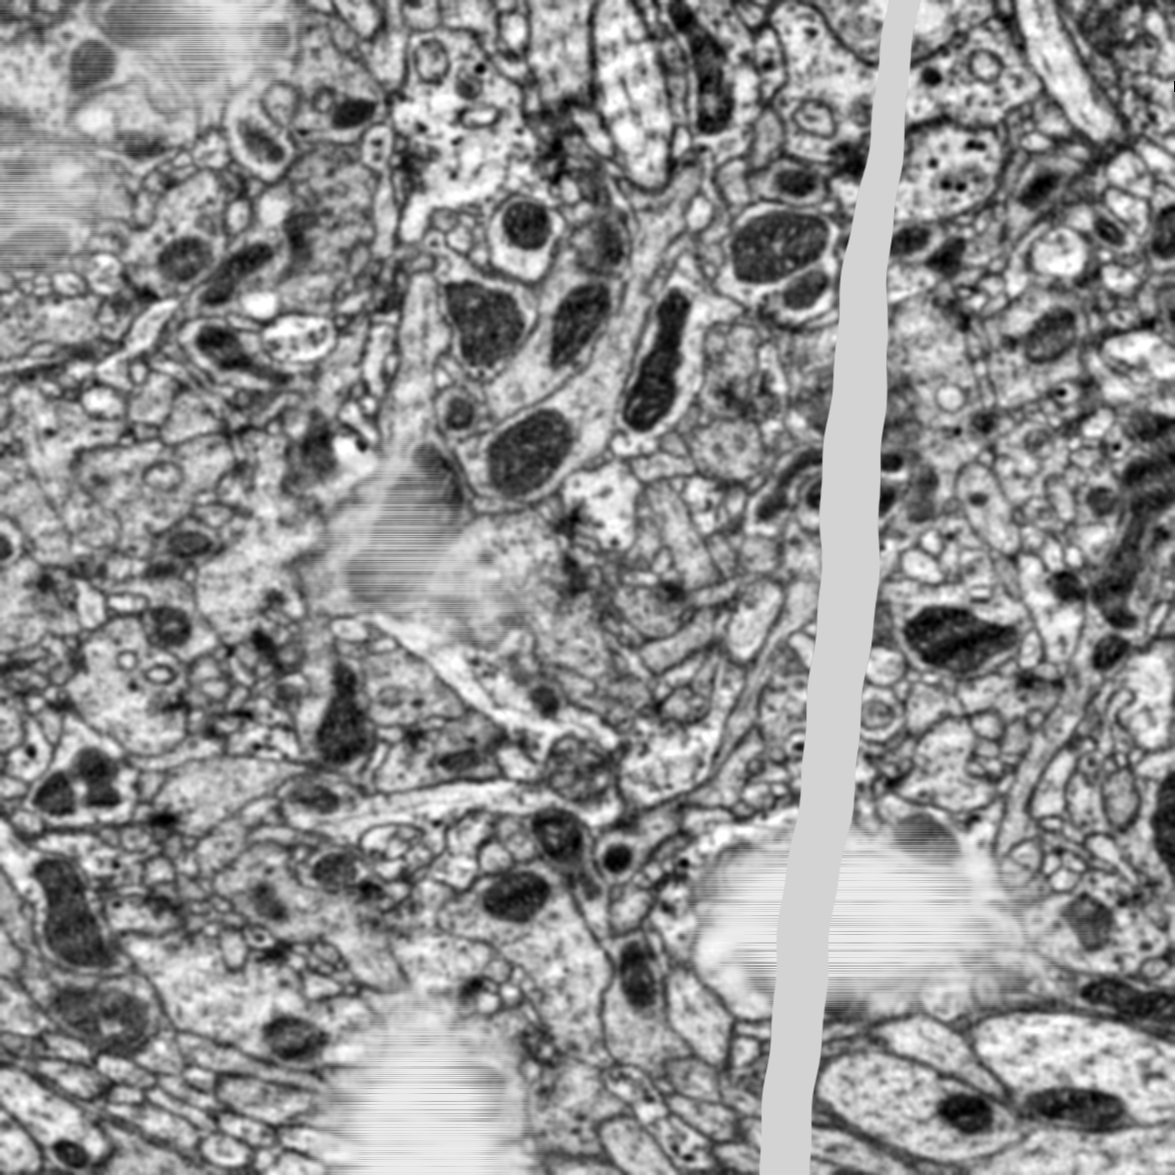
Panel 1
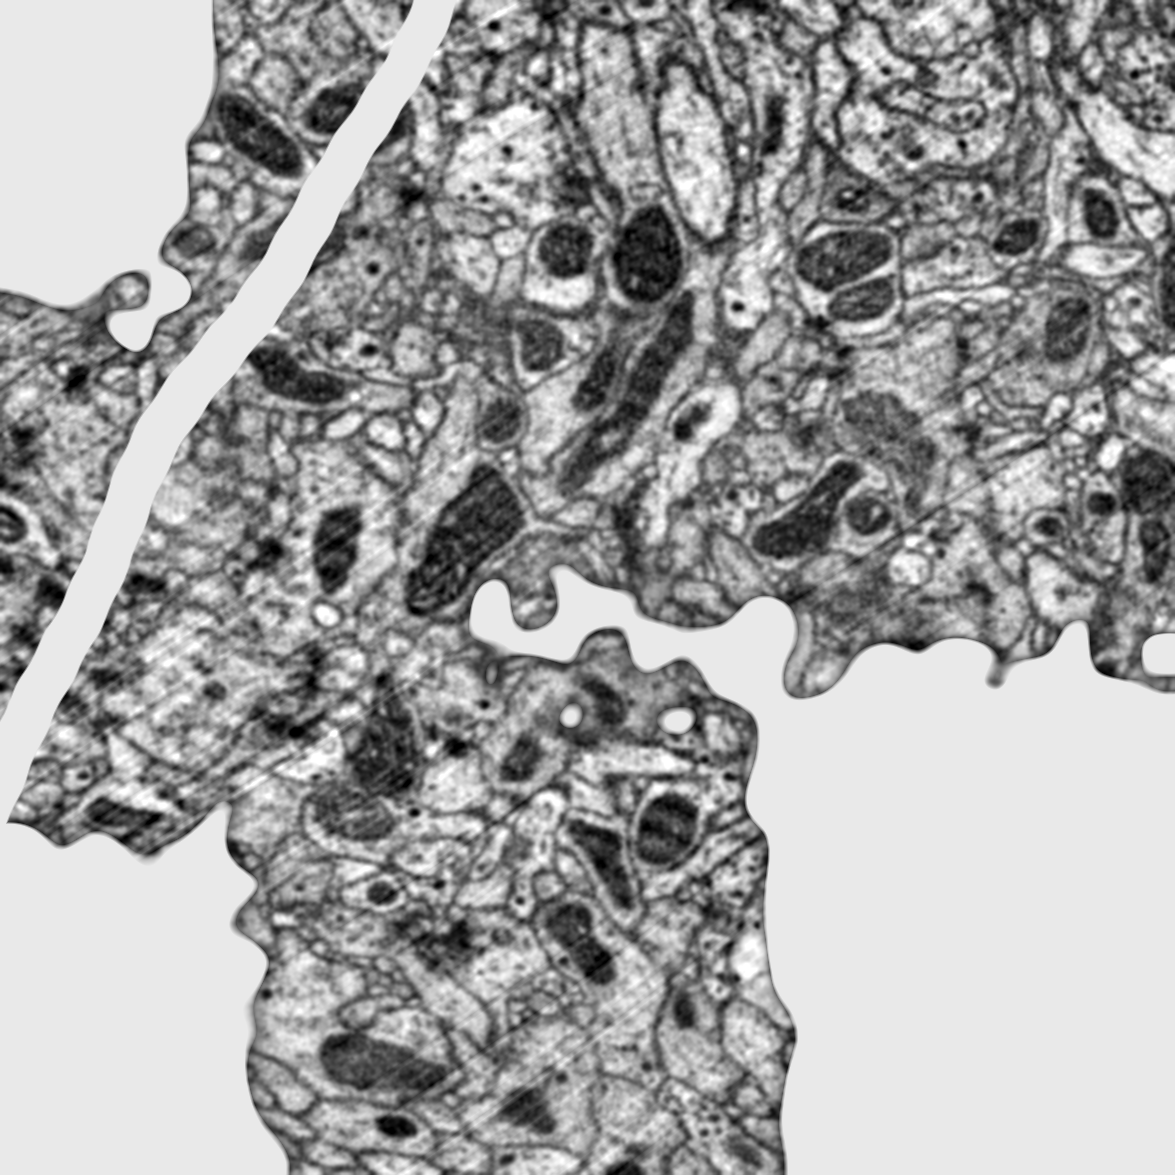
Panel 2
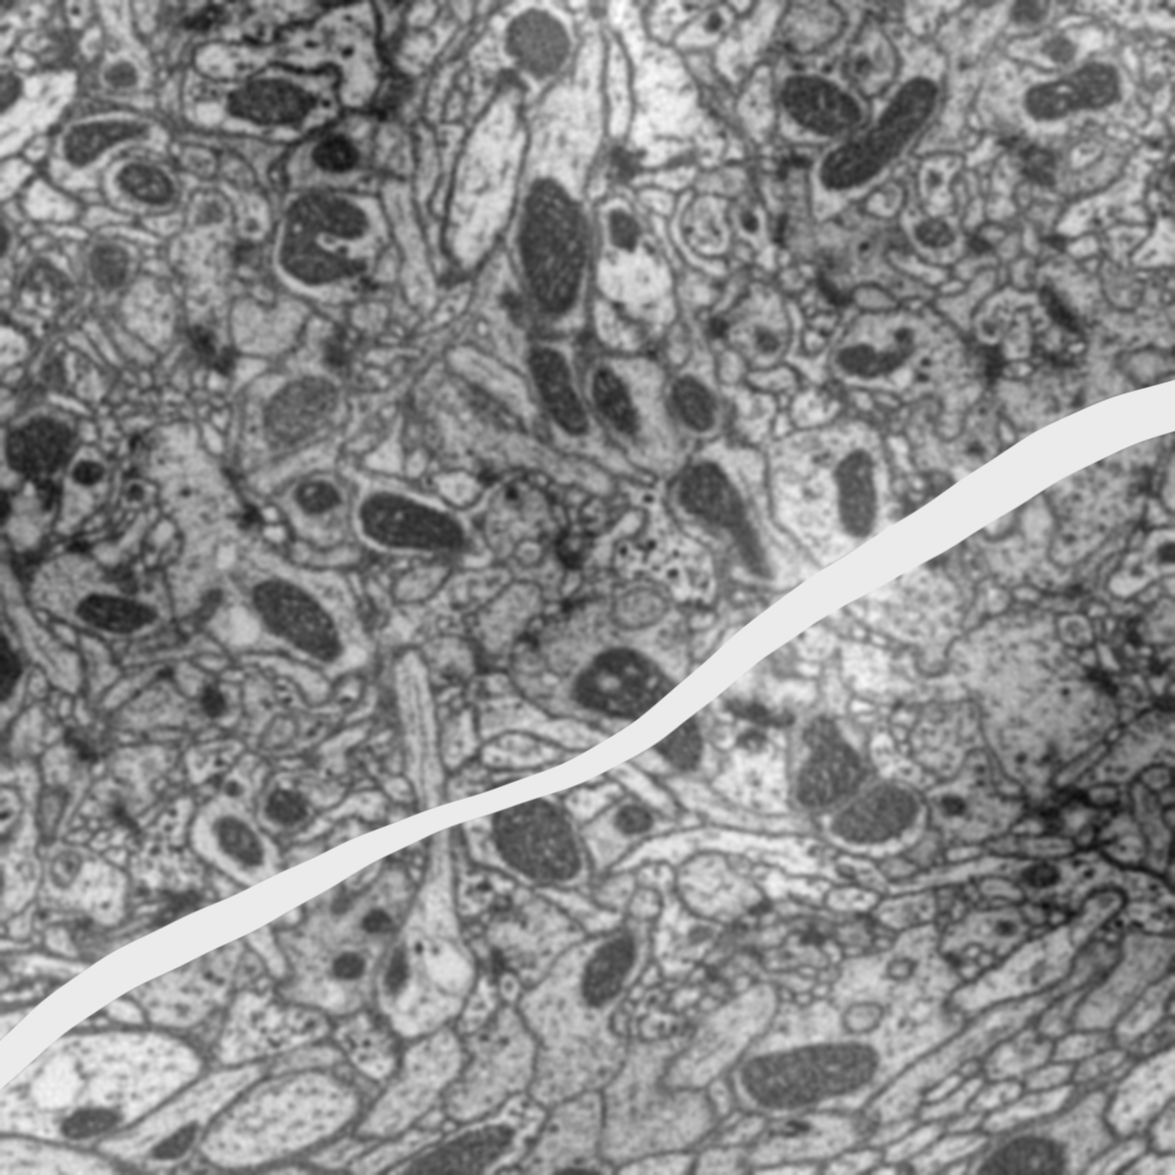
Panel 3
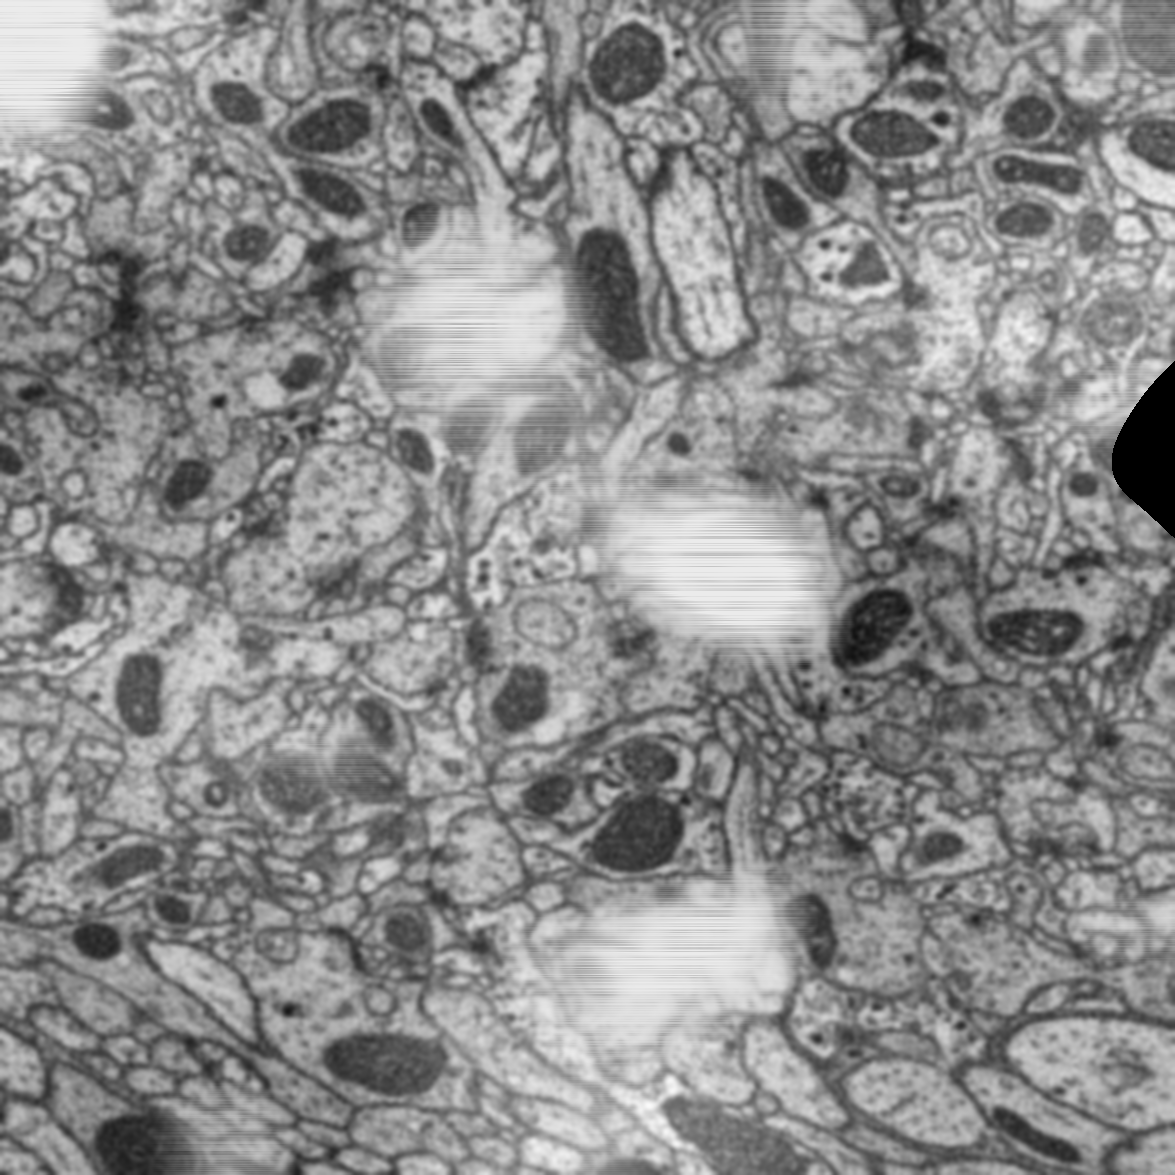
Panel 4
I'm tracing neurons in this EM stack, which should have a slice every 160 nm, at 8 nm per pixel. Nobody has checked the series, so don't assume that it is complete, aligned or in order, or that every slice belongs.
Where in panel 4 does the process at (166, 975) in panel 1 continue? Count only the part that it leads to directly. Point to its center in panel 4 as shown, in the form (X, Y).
(314, 1008)

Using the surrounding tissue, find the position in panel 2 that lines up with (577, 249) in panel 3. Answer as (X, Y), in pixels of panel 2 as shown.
(612, 276)

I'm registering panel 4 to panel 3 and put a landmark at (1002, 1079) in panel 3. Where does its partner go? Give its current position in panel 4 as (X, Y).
(177, 1070)

